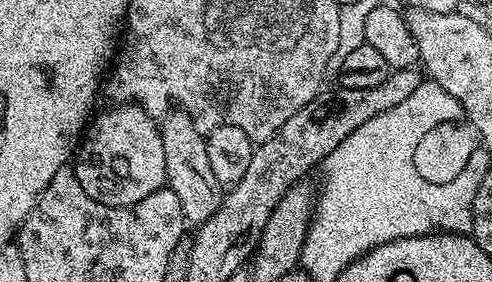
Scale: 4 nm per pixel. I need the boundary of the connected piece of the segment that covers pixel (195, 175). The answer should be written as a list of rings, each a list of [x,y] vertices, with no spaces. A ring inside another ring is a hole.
[[[176,107],[164,114],[160,125],[162,147],[166,151],[166,185],[178,195],[178,203],[182,203],[185,222],[189,226],[198,227],[206,223],[218,211],[224,201],[225,190],[214,179],[214,171],[210,168],[210,151],[208,138],[197,125],[192,122],[189,113]]]

